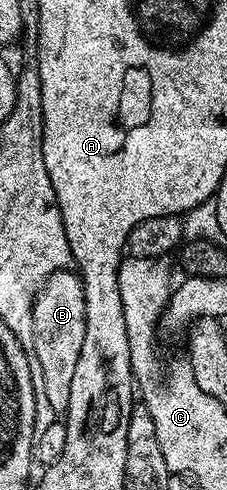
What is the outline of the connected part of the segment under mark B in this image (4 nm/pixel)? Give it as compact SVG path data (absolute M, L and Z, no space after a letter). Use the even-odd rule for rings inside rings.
M75 270L55 272L48 278L33 302L33 326L35 327L35 350L33 353L37 372L43 375L41 396L47 399L55 414L69 410L69 393L73 386L73 374L77 371L77 360L81 358L81 346L85 346L87 319L85 318L85 290Z

